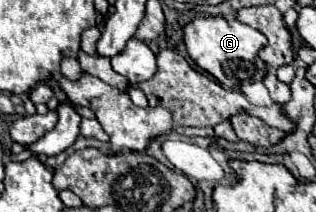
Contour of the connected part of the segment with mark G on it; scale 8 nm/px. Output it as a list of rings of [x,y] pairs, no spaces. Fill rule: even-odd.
[[[207,16],[207,18],[195,18],[185,26],[185,46],[191,56],[191,60],[205,72],[209,72],[213,78],[217,78],[227,88],[241,88],[243,84],[261,82],[267,74],[267,64],[259,58],[259,50],[265,48],[267,38],[247,26],[239,20],[225,20],[221,16]]]

